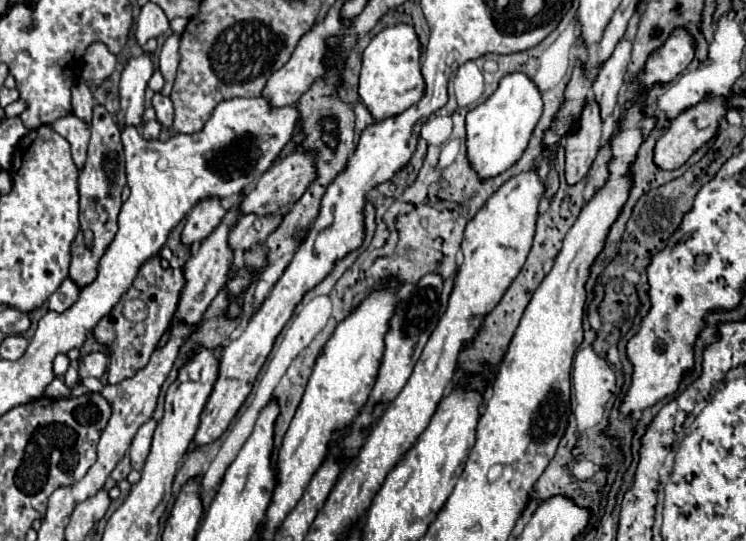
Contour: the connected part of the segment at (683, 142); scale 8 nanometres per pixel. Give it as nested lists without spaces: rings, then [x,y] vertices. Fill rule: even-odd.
[[[711,98],[707,102],[699,102],[691,108],[687,108],[683,114],[679,114],[669,128],[663,132],[663,136],[657,140],[655,148],[653,148],[653,162],[661,168],[661,170],[675,170],[679,166],[683,166],[687,162],[687,158],[701,148],[707,140],[711,140],[717,130],[719,130],[719,120],[725,116],[727,112],[727,104],[723,98]]]

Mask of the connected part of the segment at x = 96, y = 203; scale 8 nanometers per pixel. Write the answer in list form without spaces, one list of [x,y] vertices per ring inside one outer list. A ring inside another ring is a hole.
[[[93,108],[93,120],[91,120],[91,140],[89,140],[89,152],[85,168],[79,174],[79,222],[81,230],[71,246],[71,268],[69,278],[79,286],[87,286],[95,280],[99,258],[103,256],[103,250],[107,250],[107,242],[115,238],[117,230],[117,214],[121,210],[121,190],[127,184],[125,180],[125,158],[123,158],[123,144],[121,144],[121,132],[115,124],[113,116],[103,108]]]

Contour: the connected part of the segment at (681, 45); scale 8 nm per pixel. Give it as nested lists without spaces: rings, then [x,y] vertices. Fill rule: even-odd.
[[[675,30],[675,34],[671,34],[671,38],[647,60],[647,66],[639,76],[643,92],[649,86],[653,86],[653,82],[673,80],[679,72],[685,70],[685,66],[691,60],[693,60],[693,40],[685,30]]]

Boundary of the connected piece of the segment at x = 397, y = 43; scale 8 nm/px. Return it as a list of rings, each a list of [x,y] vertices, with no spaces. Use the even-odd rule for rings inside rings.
[[[399,24],[381,30],[365,48],[361,76],[359,76],[359,98],[375,120],[401,114],[415,102],[419,102],[423,90],[421,76],[421,52],[415,30],[409,24]]]

